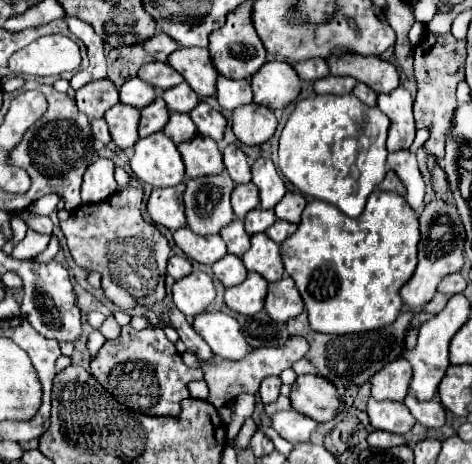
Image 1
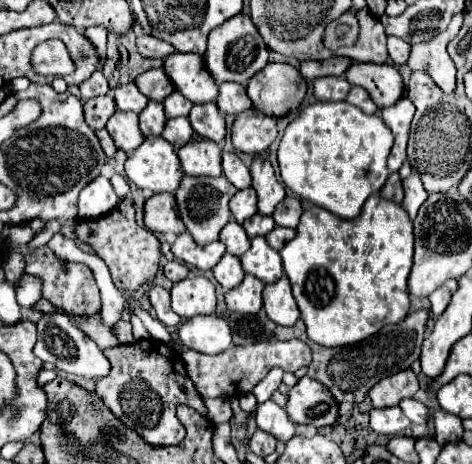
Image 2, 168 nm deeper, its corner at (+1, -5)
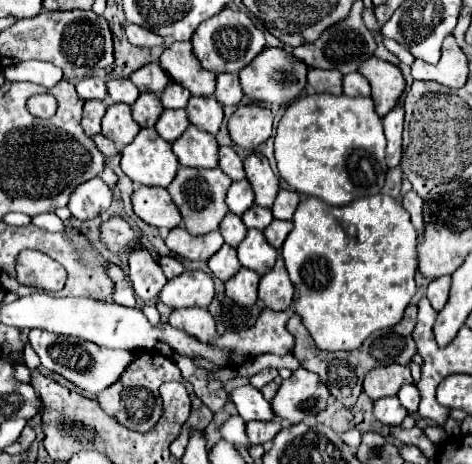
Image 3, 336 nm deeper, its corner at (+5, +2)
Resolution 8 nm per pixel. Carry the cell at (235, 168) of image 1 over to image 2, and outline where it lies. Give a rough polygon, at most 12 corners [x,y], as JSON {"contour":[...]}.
{"contour":[[223,153],[223,175],[237,187],[251,187],[251,175],[235,153]]}

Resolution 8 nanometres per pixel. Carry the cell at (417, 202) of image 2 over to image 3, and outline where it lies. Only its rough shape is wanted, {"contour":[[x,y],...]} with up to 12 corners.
{"contour":[[411,190],[403,208],[411,214],[417,232],[423,234],[423,200]]}

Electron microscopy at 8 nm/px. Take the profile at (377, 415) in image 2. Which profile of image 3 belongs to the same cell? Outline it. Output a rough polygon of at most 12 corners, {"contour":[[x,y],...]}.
{"contour":[[395,396],[375,402],[375,418],[387,426],[401,424],[407,410]]}

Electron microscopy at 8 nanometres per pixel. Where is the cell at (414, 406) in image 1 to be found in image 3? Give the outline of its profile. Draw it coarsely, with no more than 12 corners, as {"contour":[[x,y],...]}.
{"contour":[[415,384],[399,390],[397,398],[407,412],[417,412],[421,394]]}

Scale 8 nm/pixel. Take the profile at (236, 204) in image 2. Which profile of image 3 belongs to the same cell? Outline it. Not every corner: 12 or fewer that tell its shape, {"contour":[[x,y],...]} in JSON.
{"contour":[[249,180],[233,182],[227,206],[237,216],[253,206]]}

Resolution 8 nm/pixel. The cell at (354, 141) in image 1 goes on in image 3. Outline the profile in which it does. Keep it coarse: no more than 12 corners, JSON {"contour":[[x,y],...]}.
{"contour":[[313,94],[275,132],[279,176],[345,206],[385,184],[371,98]]}

